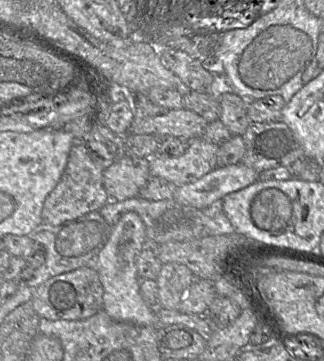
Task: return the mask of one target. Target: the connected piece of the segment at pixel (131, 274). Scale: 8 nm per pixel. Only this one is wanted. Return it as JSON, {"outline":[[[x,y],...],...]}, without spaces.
{"outline":[[[127,212],[113,225],[107,243],[94,261],[94,268],[99,273],[104,289],[103,311],[117,321],[140,326],[158,326],[156,311],[145,302],[138,284],[136,259],[145,246],[149,245],[142,219],[135,212]]]}

